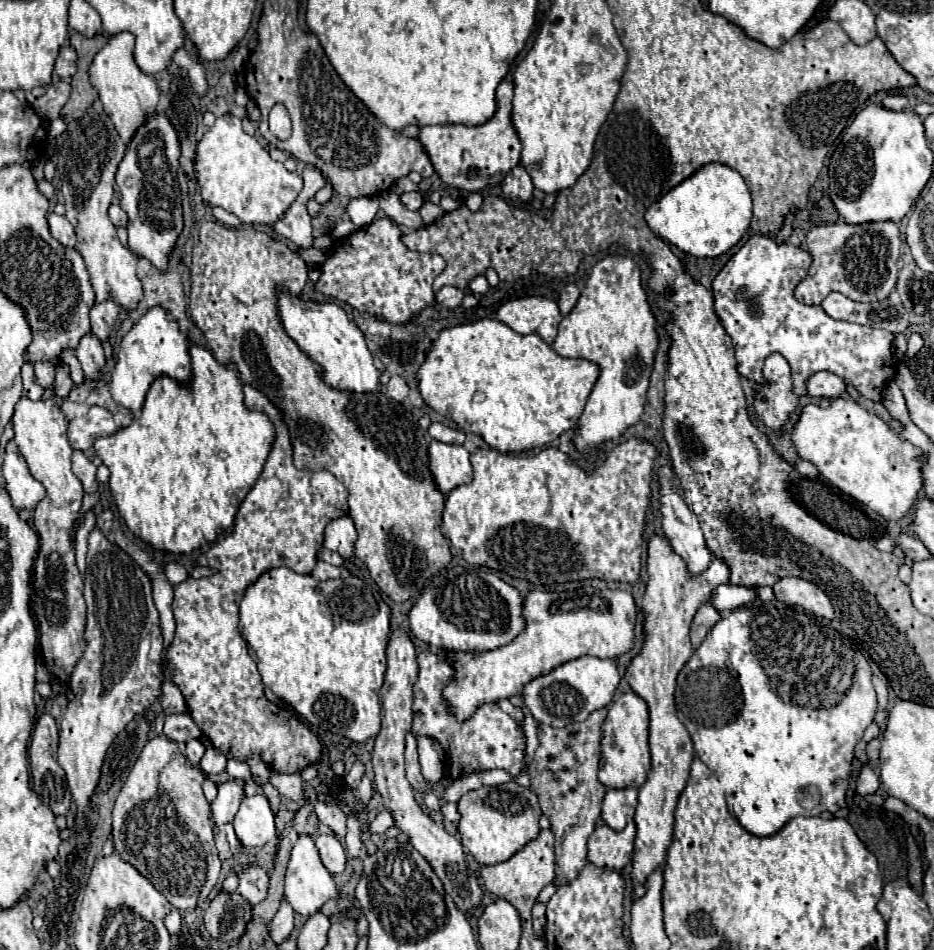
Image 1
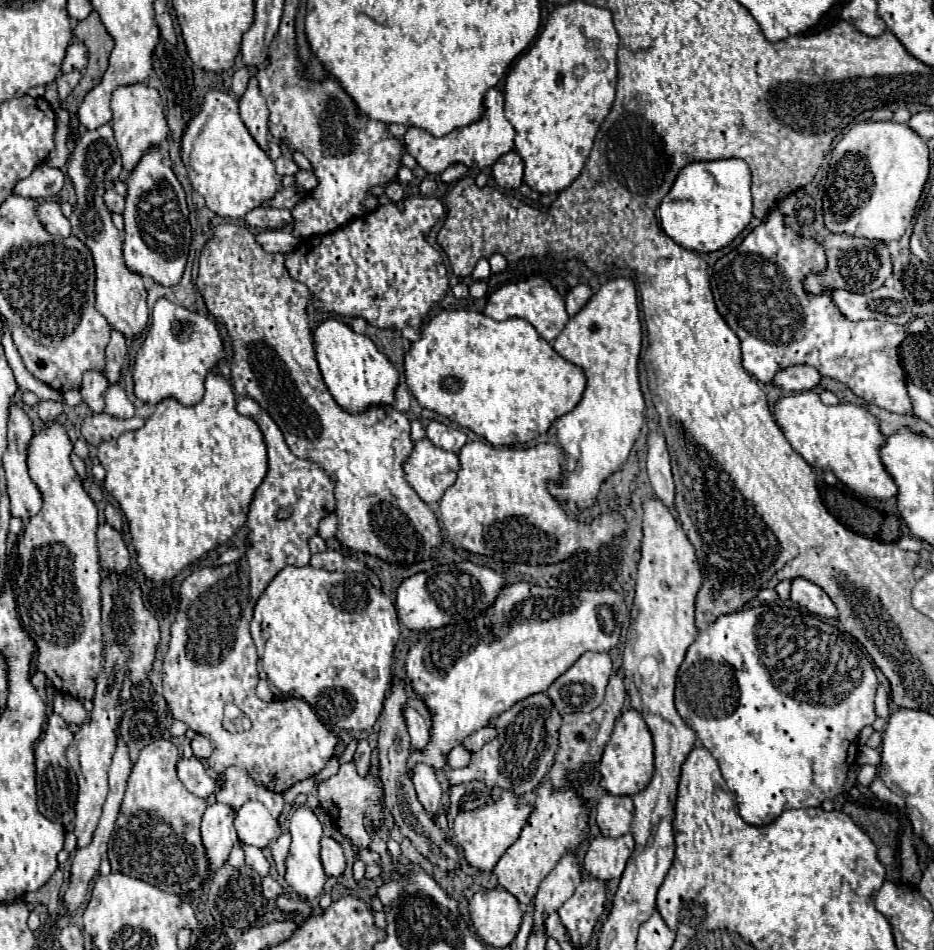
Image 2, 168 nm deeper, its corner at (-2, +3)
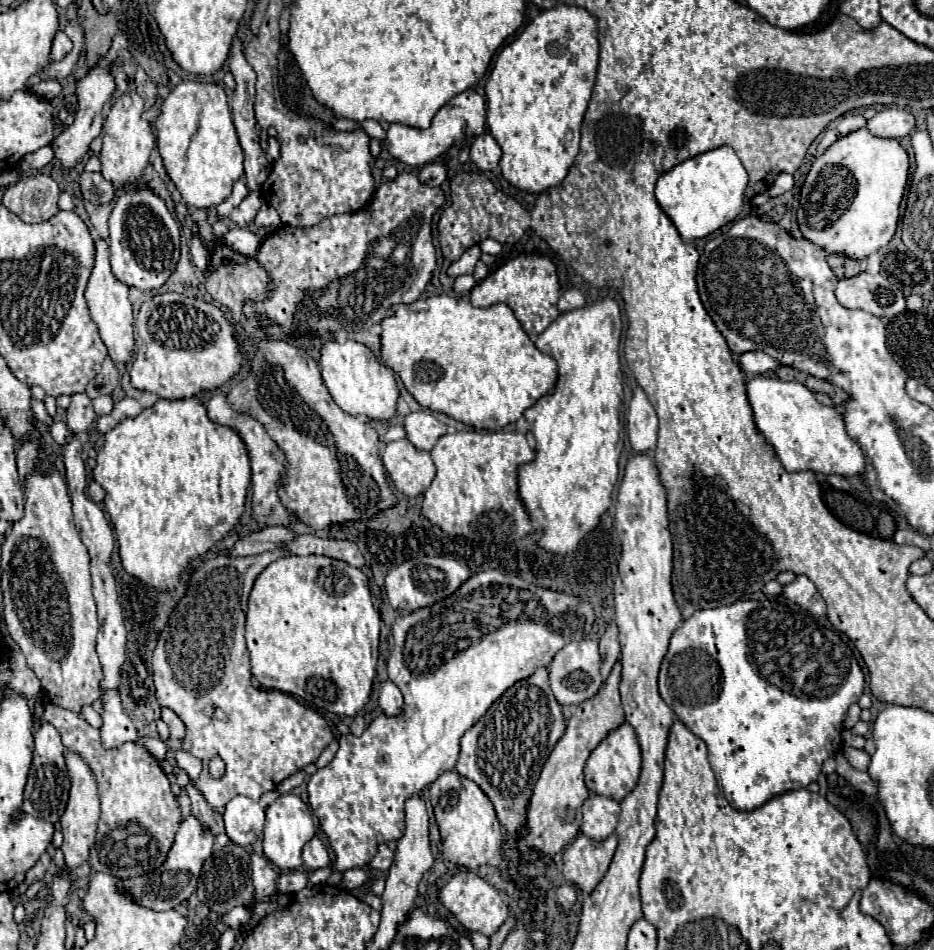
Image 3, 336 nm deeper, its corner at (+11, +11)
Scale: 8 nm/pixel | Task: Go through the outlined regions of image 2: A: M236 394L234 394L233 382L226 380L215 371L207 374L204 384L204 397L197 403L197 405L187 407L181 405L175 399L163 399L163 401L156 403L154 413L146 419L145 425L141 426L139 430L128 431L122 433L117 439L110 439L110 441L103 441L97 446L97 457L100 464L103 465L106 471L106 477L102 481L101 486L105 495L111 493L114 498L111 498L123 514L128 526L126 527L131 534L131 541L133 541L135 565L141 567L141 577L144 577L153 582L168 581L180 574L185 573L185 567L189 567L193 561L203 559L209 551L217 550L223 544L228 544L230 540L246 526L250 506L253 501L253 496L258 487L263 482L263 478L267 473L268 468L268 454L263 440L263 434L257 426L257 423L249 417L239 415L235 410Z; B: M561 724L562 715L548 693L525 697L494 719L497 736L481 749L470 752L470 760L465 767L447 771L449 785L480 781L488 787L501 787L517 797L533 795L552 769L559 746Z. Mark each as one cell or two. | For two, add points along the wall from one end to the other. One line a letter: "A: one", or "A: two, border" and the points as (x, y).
A: one
B: one

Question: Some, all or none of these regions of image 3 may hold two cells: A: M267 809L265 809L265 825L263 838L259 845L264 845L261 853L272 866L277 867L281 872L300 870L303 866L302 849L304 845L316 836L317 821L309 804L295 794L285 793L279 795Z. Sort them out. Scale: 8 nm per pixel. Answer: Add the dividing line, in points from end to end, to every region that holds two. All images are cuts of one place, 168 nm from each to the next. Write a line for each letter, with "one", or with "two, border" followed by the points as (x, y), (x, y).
A: one

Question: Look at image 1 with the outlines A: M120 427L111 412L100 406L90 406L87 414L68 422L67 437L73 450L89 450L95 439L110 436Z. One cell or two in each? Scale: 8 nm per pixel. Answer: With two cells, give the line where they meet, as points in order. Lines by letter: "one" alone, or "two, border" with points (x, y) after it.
A: one

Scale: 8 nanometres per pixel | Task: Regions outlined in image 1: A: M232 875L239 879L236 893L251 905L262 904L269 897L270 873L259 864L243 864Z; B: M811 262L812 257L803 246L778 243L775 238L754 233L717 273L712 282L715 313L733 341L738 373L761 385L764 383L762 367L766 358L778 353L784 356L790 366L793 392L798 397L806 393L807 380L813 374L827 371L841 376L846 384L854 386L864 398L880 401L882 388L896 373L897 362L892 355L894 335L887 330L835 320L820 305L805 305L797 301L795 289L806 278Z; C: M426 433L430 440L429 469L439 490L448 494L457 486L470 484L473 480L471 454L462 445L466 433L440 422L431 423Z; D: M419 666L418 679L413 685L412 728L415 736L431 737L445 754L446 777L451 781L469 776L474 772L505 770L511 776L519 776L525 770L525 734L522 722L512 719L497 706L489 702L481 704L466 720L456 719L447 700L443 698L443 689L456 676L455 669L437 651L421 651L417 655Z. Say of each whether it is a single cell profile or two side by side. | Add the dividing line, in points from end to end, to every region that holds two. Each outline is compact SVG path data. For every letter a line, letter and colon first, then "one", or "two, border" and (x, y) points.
A: one
B: one
C: two, border (430, 440), (436, 439), (446, 443), (458, 443), (461, 445)
D: one

